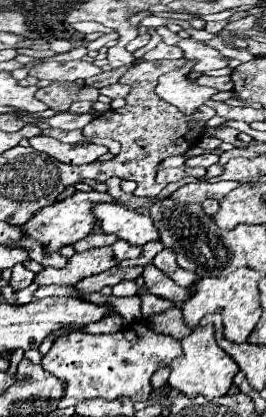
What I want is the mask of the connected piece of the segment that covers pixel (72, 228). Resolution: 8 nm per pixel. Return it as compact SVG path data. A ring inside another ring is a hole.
M89 190L89 192L75 192L73 196L65 198L63 202L55 202L47 208L41 210L41 214L35 214L27 224L25 224L25 238L33 238L45 244L45 248L49 252L59 252L63 246L75 244L77 240L85 238L93 228L95 228L95 214L93 208L101 202L113 202L119 204L119 200L115 200L113 196L109 196L107 192L97 192L97 190Z

